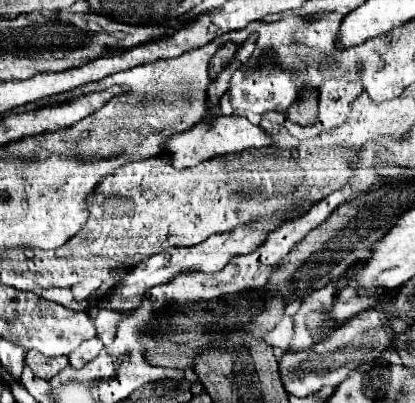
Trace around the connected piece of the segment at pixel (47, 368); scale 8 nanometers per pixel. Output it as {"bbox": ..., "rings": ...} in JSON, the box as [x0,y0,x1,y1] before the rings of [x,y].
{"bbox":[25,350,69,380],"rings":[[[31,350],[31,352],[27,352],[27,356],[25,356],[25,364],[33,370],[35,376],[49,380],[49,378],[53,378],[57,372],[61,372],[61,370],[69,364],[69,360],[67,360],[67,358],[45,358],[45,356],[37,354],[35,350]]]}

